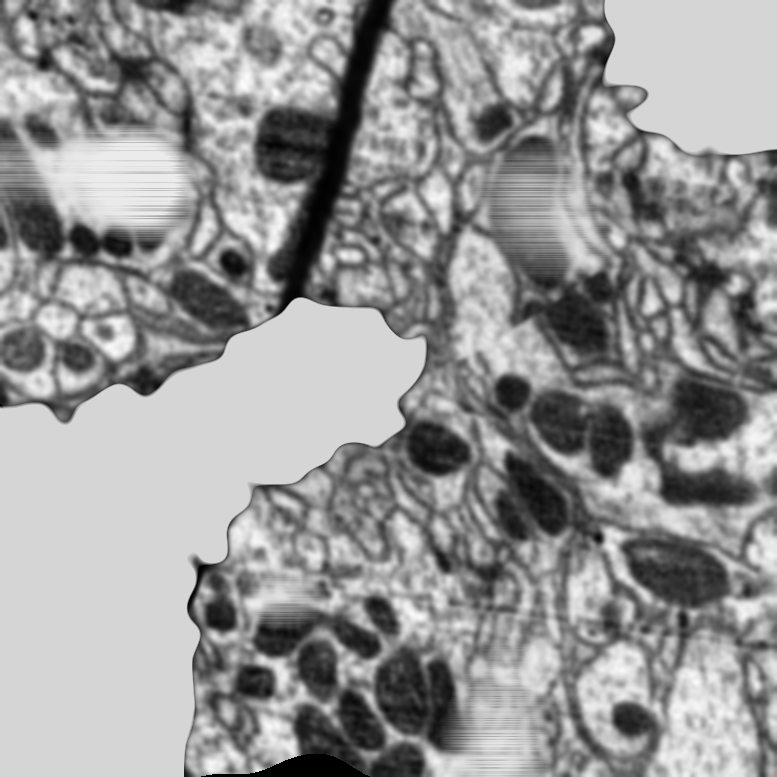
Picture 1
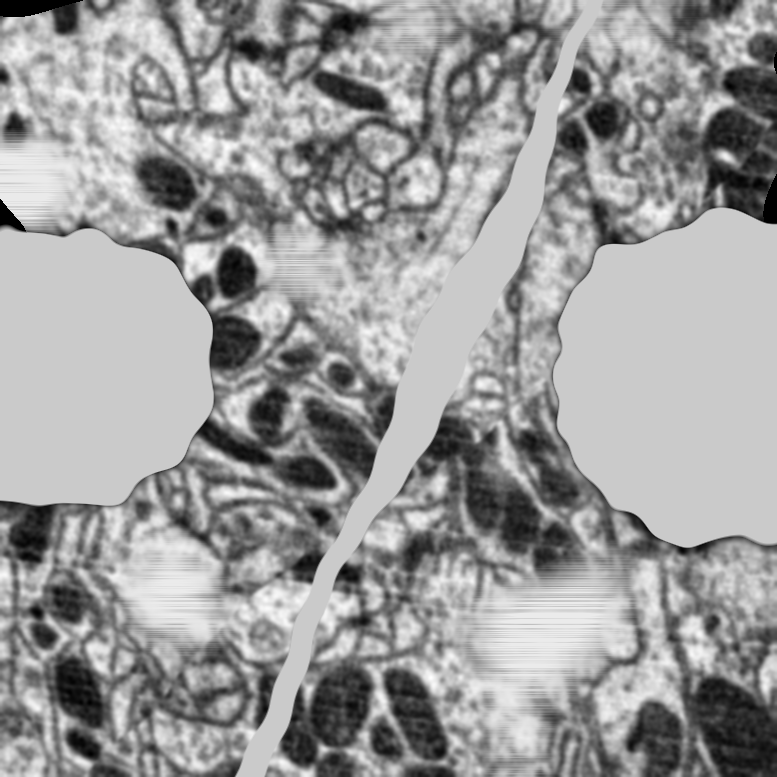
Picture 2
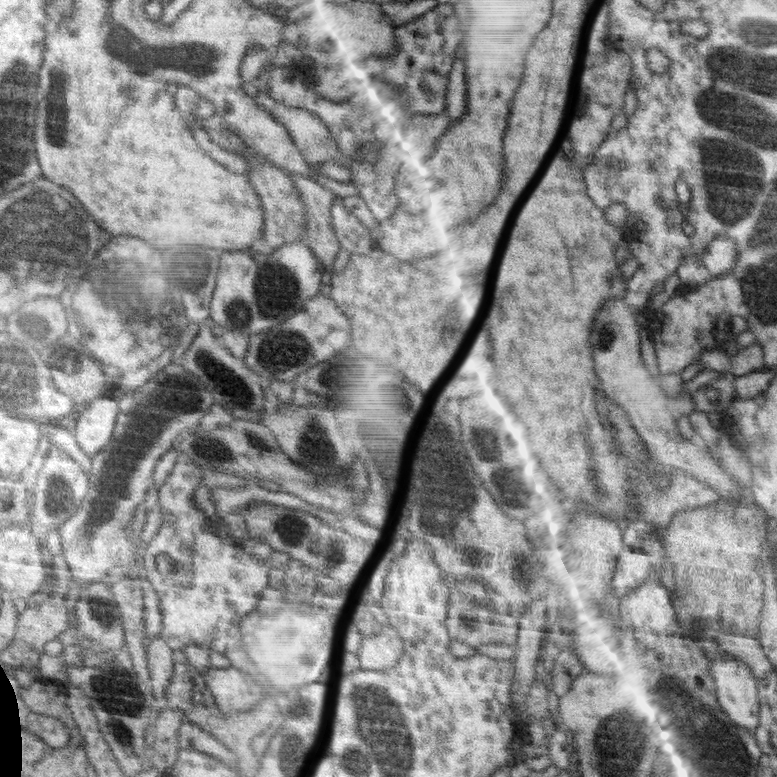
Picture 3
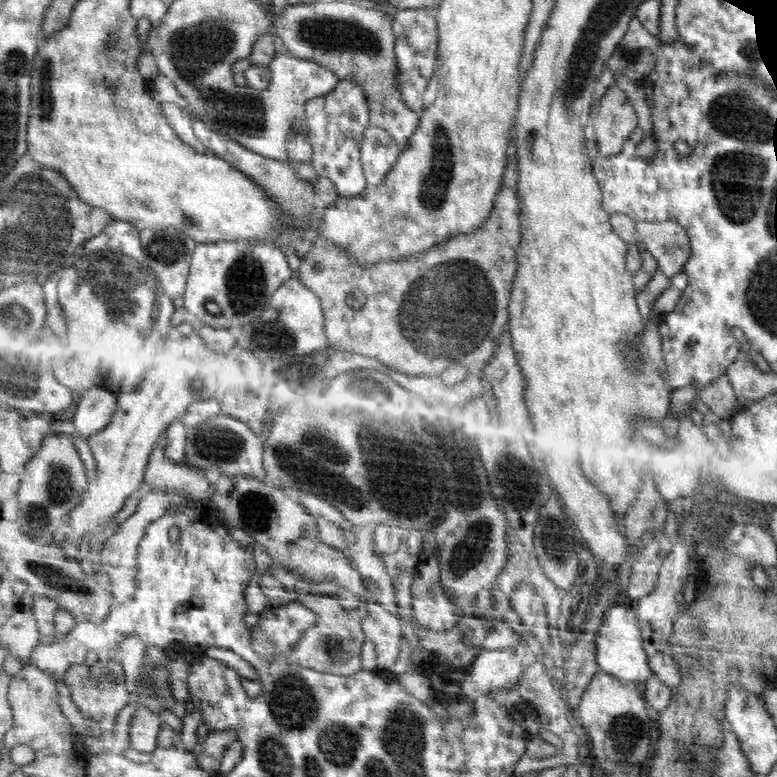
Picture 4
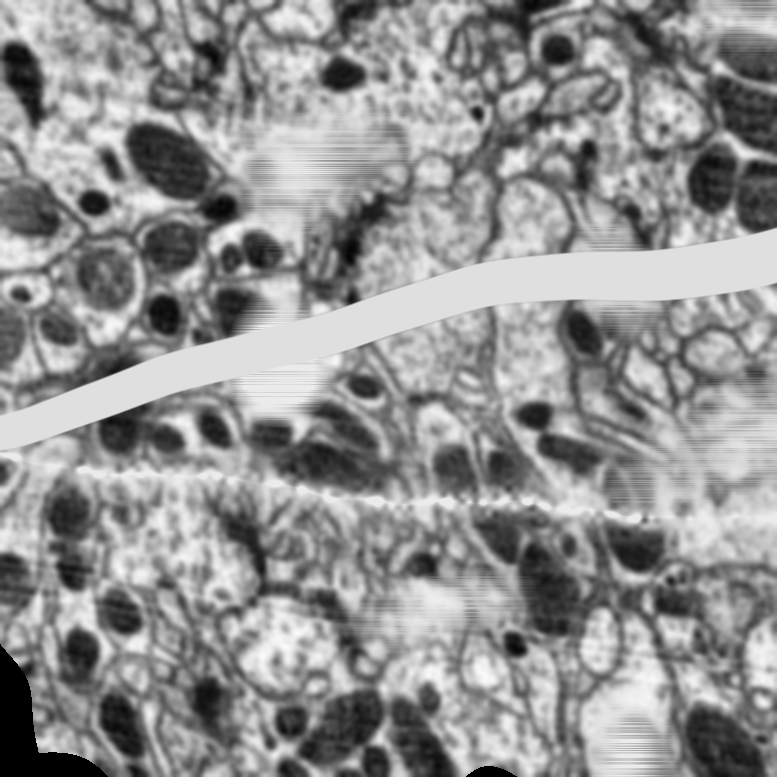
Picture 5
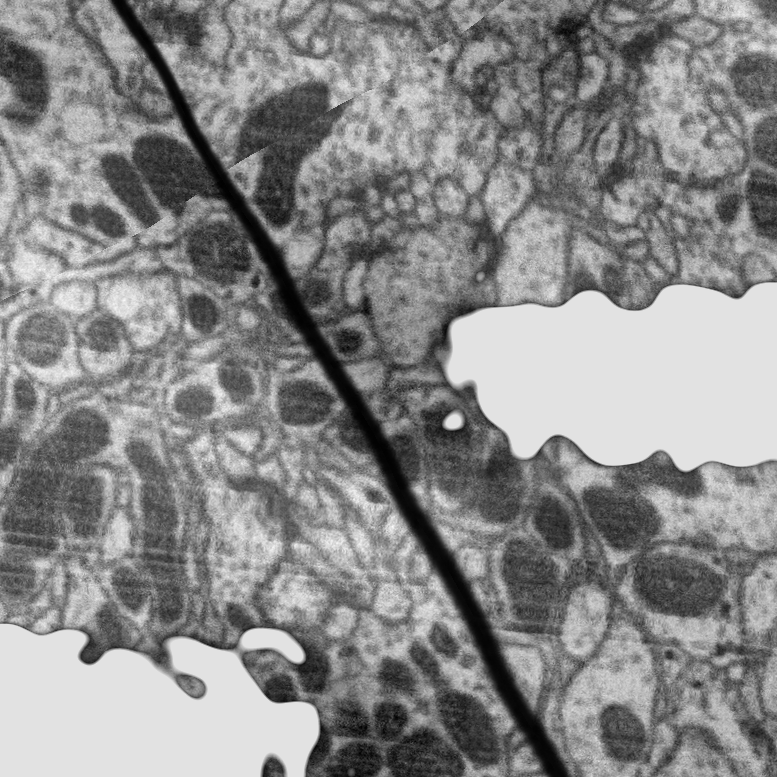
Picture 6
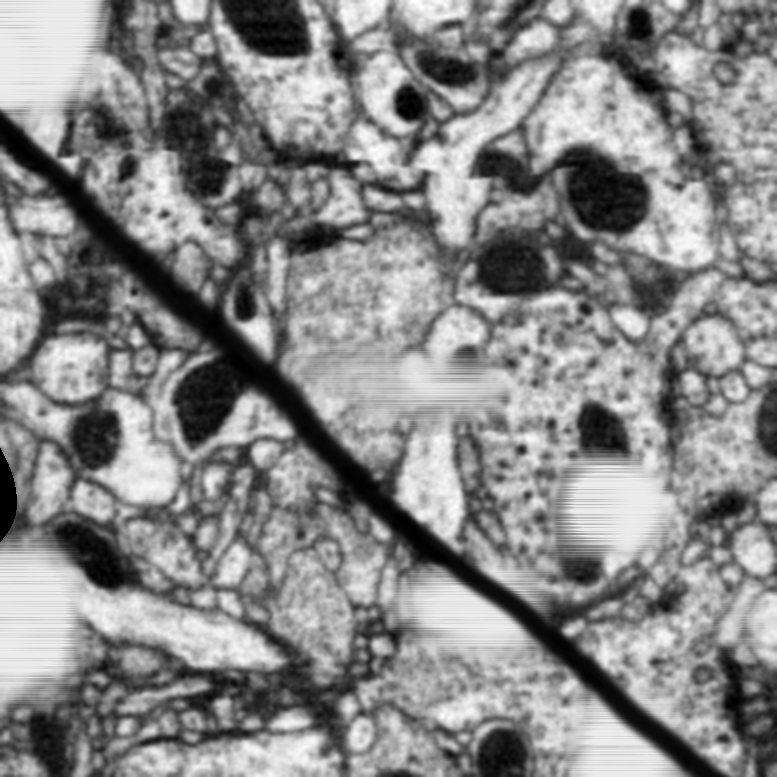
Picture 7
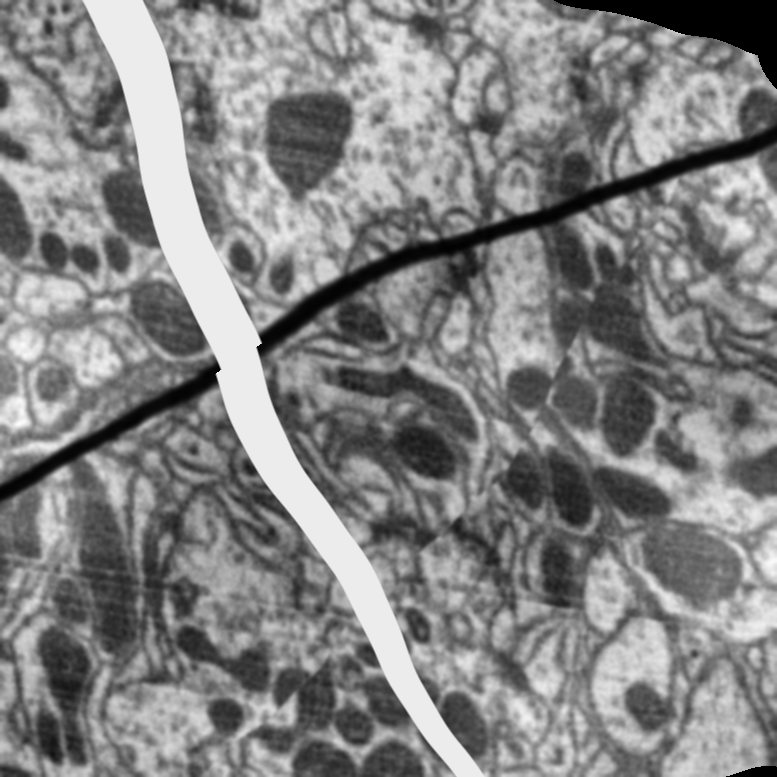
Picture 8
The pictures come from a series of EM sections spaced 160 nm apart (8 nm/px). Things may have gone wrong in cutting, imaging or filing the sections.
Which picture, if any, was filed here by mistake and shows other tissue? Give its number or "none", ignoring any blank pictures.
7

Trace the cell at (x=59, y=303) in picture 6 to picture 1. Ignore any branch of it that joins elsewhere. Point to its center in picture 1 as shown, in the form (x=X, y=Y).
(x=60, y=322)

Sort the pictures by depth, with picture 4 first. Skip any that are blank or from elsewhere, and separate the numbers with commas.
4, 3, 2, 5, 6, 8, 1

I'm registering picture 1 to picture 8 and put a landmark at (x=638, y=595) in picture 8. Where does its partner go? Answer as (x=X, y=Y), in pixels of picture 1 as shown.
(x=624, y=608)

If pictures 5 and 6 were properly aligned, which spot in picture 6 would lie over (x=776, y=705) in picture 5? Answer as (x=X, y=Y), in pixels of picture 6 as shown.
(x=766, y=689)

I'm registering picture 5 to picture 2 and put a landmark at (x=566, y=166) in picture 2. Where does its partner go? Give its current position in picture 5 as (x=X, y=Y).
(x=551, y=130)

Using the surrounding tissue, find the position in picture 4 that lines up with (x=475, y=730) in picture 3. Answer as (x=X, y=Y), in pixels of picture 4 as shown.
(x=491, y=728)

